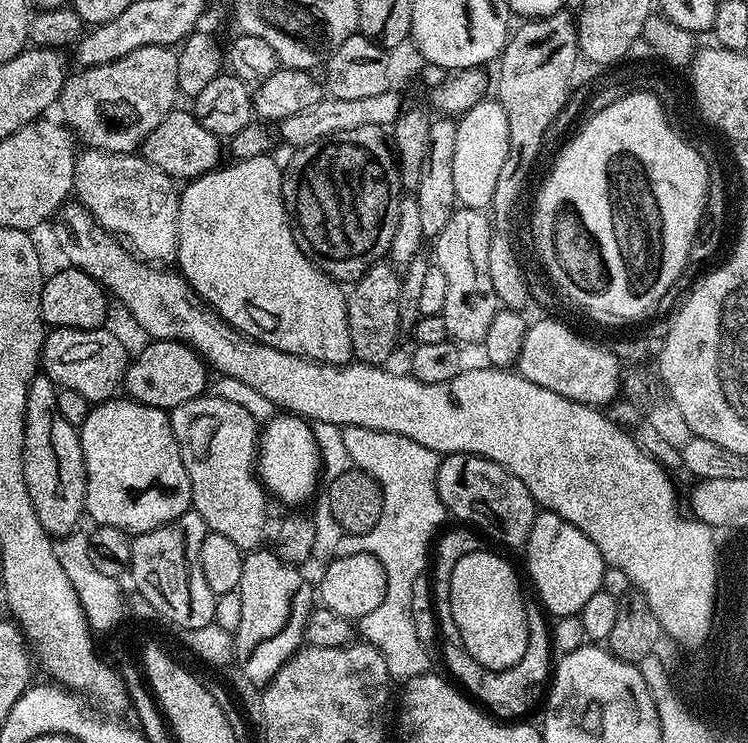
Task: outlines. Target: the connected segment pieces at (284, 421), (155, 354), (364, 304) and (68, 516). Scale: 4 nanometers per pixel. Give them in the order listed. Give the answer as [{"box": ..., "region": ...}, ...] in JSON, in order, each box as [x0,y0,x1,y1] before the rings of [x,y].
[{"box":[258,414,322,506],"region":[[[291,414],[277,415],[271,422],[265,423],[258,445],[258,475],[260,483],[273,497],[276,495],[284,504],[294,504],[290,506],[304,506],[300,504],[306,503],[311,498],[312,491],[316,488],[316,479],[319,481],[322,476],[320,452],[315,442],[313,425],[301,417]]]},{"box":[122,340,209,410],"region":[[[152,340],[140,353],[131,357],[128,368],[124,372],[122,388],[127,399],[136,400],[146,406],[154,406],[171,410],[190,402],[194,398],[205,395],[209,387],[209,365],[199,352],[181,340]]]},{"box":[348,263,402,365],"region":[[[391,263],[372,265],[359,280],[351,285],[348,298],[348,329],[352,354],[357,363],[385,365],[396,348],[396,339],[402,335],[400,326],[400,282],[401,273]]]},{"box":[24,374,86,538],"region":[[[38,374],[30,382],[26,394],[26,414],[24,415],[24,477],[26,490],[30,490],[30,502],[34,502],[34,514],[38,514],[38,522],[48,535],[53,538],[68,536],[77,531],[80,515],[86,512],[84,495],[86,494],[86,470],[84,455],[80,445],[80,434],[77,425],[66,422],[62,414],[58,414],[58,385],[43,374]]]}]

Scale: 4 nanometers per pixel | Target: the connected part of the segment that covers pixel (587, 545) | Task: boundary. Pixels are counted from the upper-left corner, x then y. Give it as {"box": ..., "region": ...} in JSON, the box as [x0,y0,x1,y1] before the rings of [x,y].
{"box":[528,510,606,617],"region":[[[547,510],[534,518],[534,526],[528,535],[528,576],[536,587],[539,603],[545,613],[553,617],[574,616],[596,592],[601,591],[600,583],[606,567],[602,554],[578,526],[566,522],[566,518]]]}

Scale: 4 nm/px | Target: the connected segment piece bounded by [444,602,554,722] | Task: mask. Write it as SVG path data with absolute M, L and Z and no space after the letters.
M529 603L527 610L528 645L526 646L526 654L522 654L520 661L512 668L495 672L486 666L482 666L469 652L463 650L448 652L444 656L444 664L448 667L449 672L447 672L447 675L477 705L483 706L493 717L499 718L504 722L516 722L521 718L527 717L524 715L536 703L538 703L537 705L541 703L542 697L546 692L546 685L550 680L550 673L554 668L554 649L552 647L549 621L544 621L546 616L539 603Z

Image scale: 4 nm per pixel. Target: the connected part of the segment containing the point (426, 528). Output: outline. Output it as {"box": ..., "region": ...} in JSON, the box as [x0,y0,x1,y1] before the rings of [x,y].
{"box":[334,426,446,682],"region":[[[362,426],[341,427],[343,444],[347,447],[353,465],[360,468],[366,474],[370,474],[380,483],[384,505],[382,506],[382,518],[370,530],[361,536],[341,535],[340,541],[334,550],[336,556],[346,556],[350,552],[362,554],[374,554],[378,562],[386,570],[386,598],[382,598],[382,605],[377,606],[370,614],[363,616],[358,622],[358,632],[367,643],[374,645],[386,658],[386,666],[394,680],[406,682],[411,677],[420,676],[429,671],[432,664],[428,656],[429,651],[419,642],[416,634],[416,626],[412,620],[413,583],[419,575],[425,574],[430,564],[430,549],[437,539],[438,533],[445,527],[444,516],[446,509],[436,489],[436,475],[440,469],[441,453],[430,450],[414,438],[406,438],[402,434],[390,434],[382,430],[370,430]]]}

